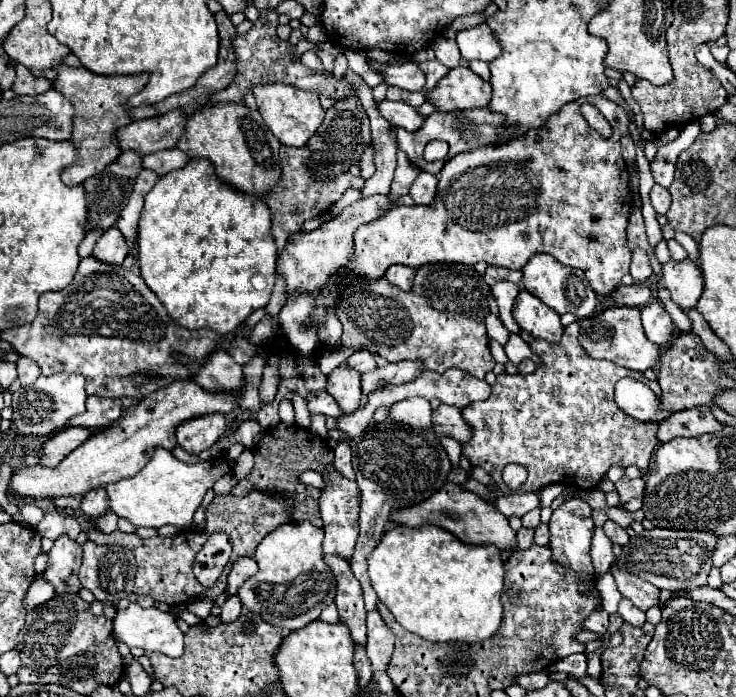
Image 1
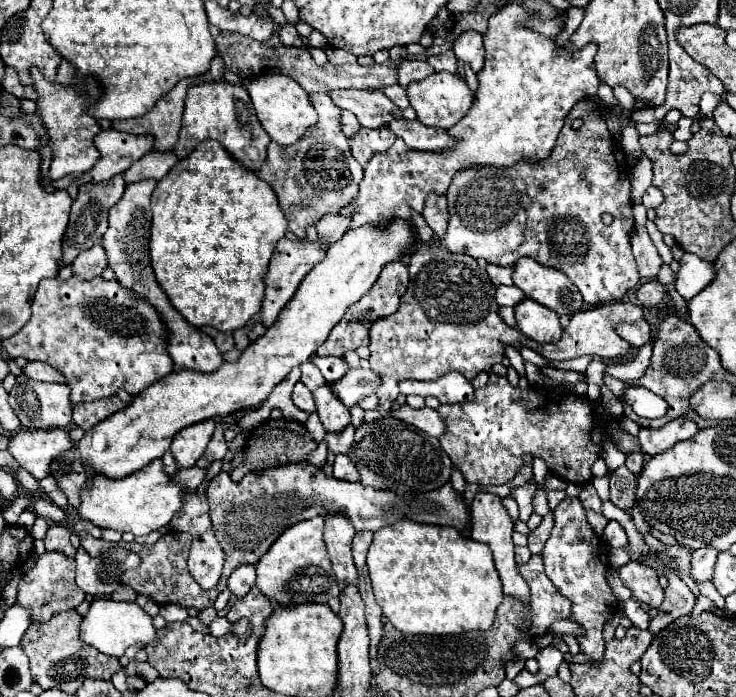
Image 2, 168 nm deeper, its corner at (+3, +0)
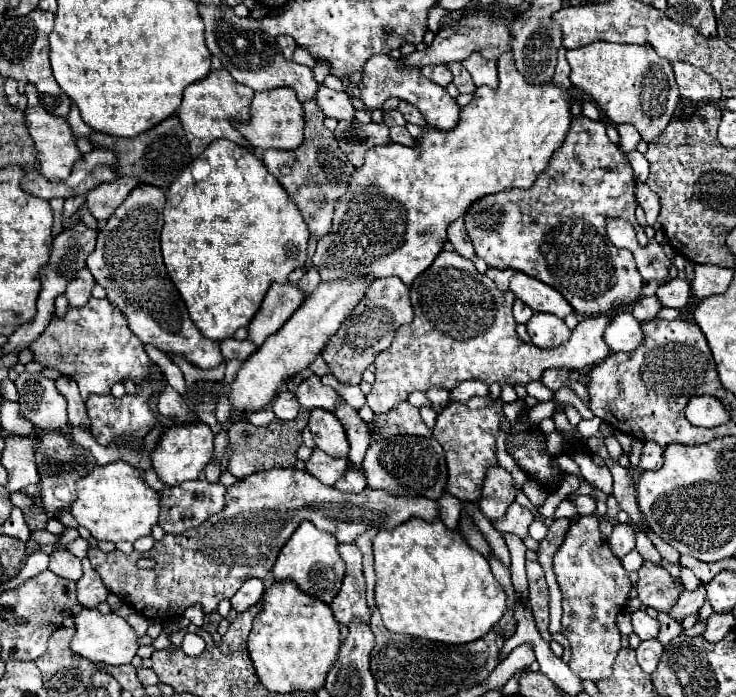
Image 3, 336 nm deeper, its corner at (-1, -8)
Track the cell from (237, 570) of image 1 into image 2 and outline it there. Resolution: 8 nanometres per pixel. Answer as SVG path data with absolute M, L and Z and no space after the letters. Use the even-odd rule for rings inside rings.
M243 564L231 574L227 588L231 590L233 596L243 598L251 590L253 584L255 584L255 568L251 564Z

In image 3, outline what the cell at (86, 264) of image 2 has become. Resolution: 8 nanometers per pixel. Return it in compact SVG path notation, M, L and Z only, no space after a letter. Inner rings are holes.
M83 268L81 272L77 272L77 276L69 282L65 294L69 300L69 306L83 306L87 304L87 300L91 298L91 288L95 286L95 278L91 274L91 270Z

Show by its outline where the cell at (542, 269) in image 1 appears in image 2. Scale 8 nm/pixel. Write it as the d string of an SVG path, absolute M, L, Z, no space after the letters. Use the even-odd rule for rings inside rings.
M521 258L515 264L513 284L521 288L527 298L555 310L559 316L571 316L583 308L579 290L563 272L535 264L531 258Z

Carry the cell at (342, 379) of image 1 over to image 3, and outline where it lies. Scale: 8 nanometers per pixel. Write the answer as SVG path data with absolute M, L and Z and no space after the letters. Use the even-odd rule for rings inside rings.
M313 408L309 418L309 428L317 448L327 452L329 456L347 456L349 444L343 424L335 418L333 412L323 408Z

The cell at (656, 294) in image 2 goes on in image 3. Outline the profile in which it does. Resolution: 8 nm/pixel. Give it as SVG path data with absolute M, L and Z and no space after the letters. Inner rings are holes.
M673 278L671 282L663 284L657 290L657 300L661 302L661 306L669 306L669 308L683 308L687 304L687 300L691 298L691 288L689 288L689 280L681 280L681 278Z

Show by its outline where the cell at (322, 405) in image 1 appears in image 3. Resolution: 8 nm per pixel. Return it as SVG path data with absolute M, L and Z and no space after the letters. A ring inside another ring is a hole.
M281 390L271 406L271 410L275 412L277 418L281 420L293 420L297 414L299 414L299 402L297 402L297 396L287 392L287 390Z

